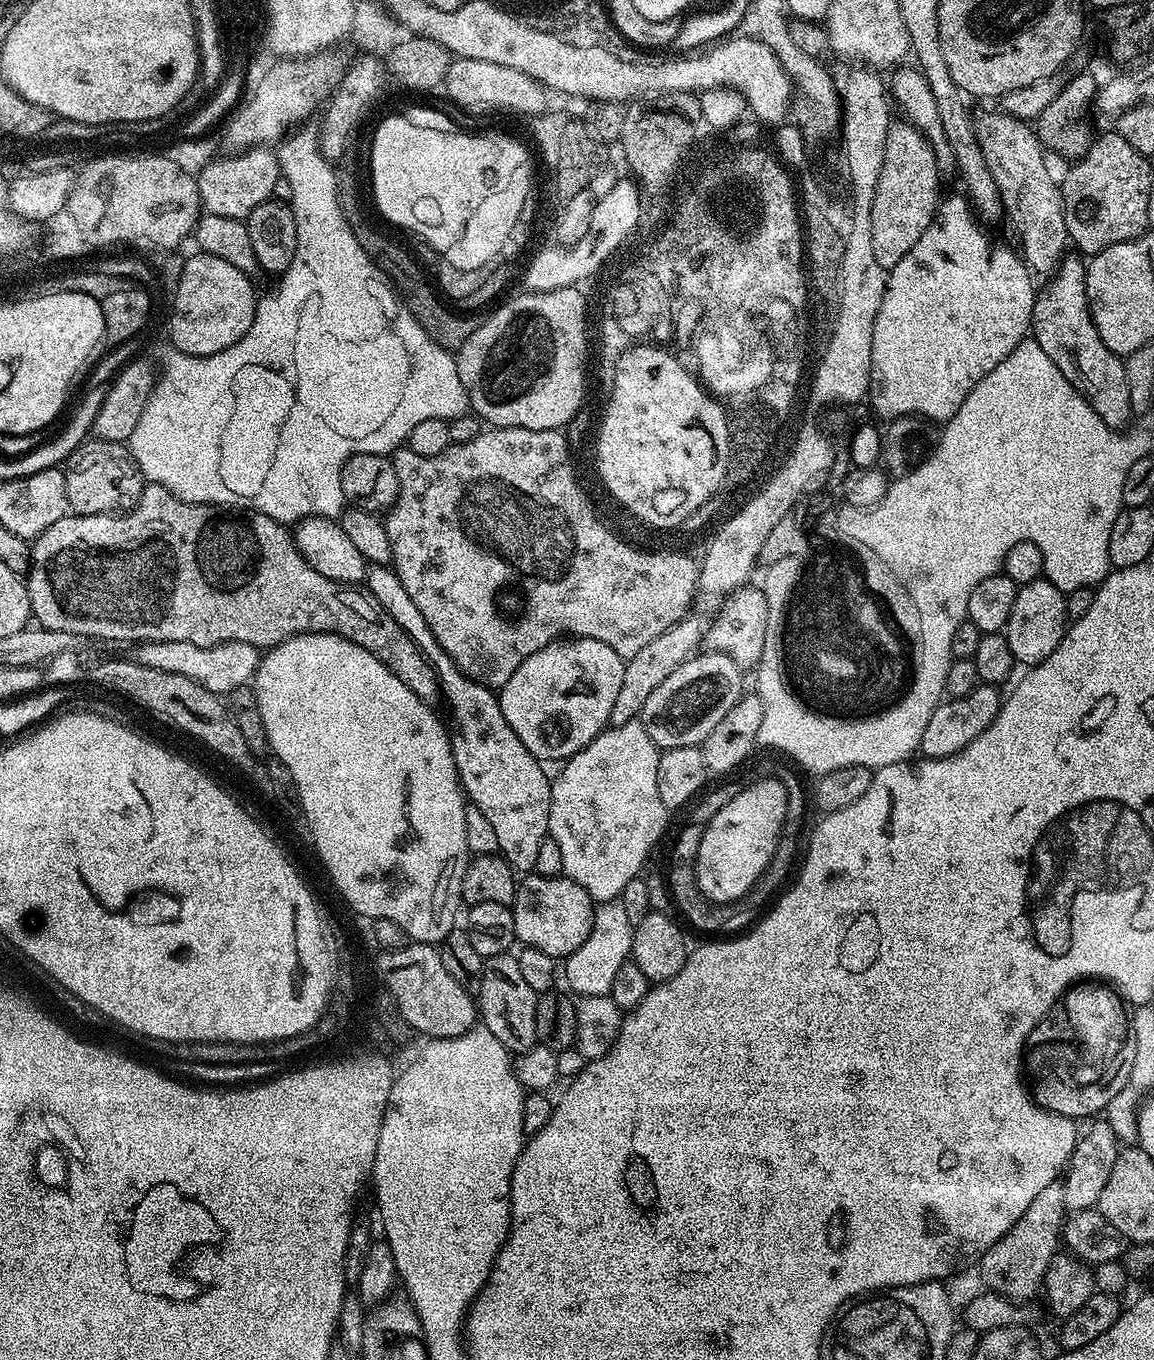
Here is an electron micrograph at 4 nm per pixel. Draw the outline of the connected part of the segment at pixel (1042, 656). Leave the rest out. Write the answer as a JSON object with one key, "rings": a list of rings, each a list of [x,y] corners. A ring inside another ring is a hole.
{"rings":[[[1047,578],[1019,585],[1014,608],[1010,610],[1008,624],[1002,633],[1008,639],[1013,661],[1020,663],[1021,660],[1024,666],[1035,666],[1050,658],[1058,642],[1062,642],[1069,620],[1065,593],[1060,592],[1058,586],[1054,586]]]}

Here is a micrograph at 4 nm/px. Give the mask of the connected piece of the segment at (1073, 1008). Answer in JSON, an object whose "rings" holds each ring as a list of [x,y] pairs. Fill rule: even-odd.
{"rings":[[[1090,980],[1074,984],[1065,993],[1062,1003],[1068,1012],[1068,1018],[1081,1048],[1080,1062],[1072,1074],[1073,1081],[1079,1087],[1096,1084],[1128,1037],[1130,1024],[1128,1014],[1124,1012],[1125,1003],[1120,994],[1109,985]]]}

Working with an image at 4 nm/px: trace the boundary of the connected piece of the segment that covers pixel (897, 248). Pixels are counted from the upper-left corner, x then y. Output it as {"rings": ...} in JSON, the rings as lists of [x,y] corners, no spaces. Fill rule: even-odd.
{"rings":[[[892,122],[888,127],[886,158],[882,162],[882,174],[878,174],[872,207],[872,234],[877,237],[874,262],[886,270],[898,266],[898,262],[914,250],[914,242],[926,234],[942,199],[942,175],[935,165],[936,154],[931,141],[912,123],[901,123]]]}

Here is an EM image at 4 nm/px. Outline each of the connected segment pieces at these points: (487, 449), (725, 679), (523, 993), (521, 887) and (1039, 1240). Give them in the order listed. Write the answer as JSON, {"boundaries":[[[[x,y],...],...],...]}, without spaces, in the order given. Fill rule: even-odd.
{"boundaries":[[[[495,426],[482,430],[469,441],[461,444],[451,443],[437,456],[424,457],[407,446],[401,446],[391,457],[400,487],[398,498],[383,517],[384,529],[390,538],[391,567],[402,582],[402,586],[406,586],[406,594],[410,594],[410,599],[418,606],[422,618],[426,618],[427,625],[434,632],[434,638],[438,638],[438,646],[446,650],[446,654],[465,675],[474,682],[485,684],[487,688],[493,690],[503,688],[510,674],[514,674],[514,670],[518,670],[518,666],[522,666],[522,662],[526,662],[530,654],[561,638],[597,640],[610,646],[610,650],[614,650],[614,654],[618,654],[626,662],[634,658],[634,654],[638,654],[642,646],[654,642],[658,634],[670,630],[670,626],[678,623],[690,611],[695,599],[696,589],[692,587],[695,573],[688,560],[664,556],[660,550],[648,552],[643,547],[633,552],[635,543],[624,538],[617,543],[608,535],[608,531],[604,532],[601,528],[604,520],[599,515],[596,516],[595,510],[592,509],[592,504],[588,501],[579,478],[576,477],[572,459],[574,456],[568,447],[567,435],[561,429],[526,430]]],[[[711,650],[701,651],[692,659],[682,662],[650,698],[639,714],[646,734],[655,742],[656,747],[677,748],[678,746],[700,746],[704,739],[730,714],[730,710],[742,695],[740,689],[742,670],[726,654]],[[704,652],[704,653],[703,653]]],[[[503,952],[485,959],[484,969],[480,972],[478,985],[478,1016],[483,1027],[498,1038],[504,1047],[519,1054],[528,1051],[537,1043],[536,1002],[538,994],[522,978],[516,956]]],[[[528,874],[516,885],[516,897],[510,906],[516,939],[523,947],[534,947],[553,958],[567,958],[586,942],[592,929],[594,901],[578,882],[559,876]]],[[[1057,1182],[1046,1186],[1046,1190],[1042,1190],[1034,1202],[1030,1202],[1026,1214],[1022,1214],[1022,1218],[1018,1218],[1018,1222],[1014,1222],[1014,1226],[1010,1226],[1010,1230],[1006,1230],[1006,1234],[1002,1234],[1002,1238],[998,1238],[998,1242],[994,1242],[994,1246],[990,1246],[990,1250],[980,1257],[978,1269],[985,1287],[1013,1302],[1028,1302],[1024,1300],[1030,1299],[1035,1293],[1037,1295],[1043,1287],[1048,1264],[1061,1247],[1067,1212],[1065,1185]]]]}

